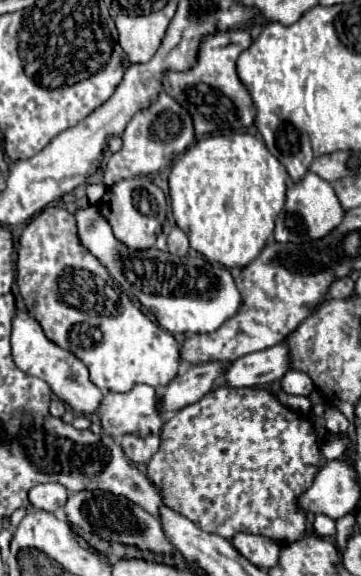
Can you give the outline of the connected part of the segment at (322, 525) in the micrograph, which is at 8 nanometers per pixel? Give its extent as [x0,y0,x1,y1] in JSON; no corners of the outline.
[313,514,335,536]

